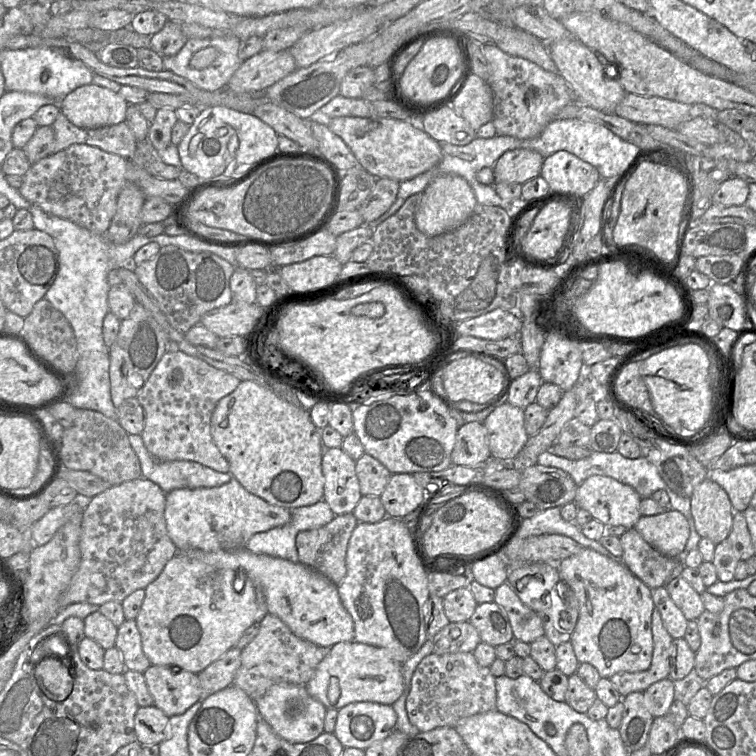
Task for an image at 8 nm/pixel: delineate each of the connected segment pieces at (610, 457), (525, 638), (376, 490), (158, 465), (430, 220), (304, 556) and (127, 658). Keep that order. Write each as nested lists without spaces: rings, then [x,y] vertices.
[[[545,451],[538,456],[537,464],[544,467],[555,467],[562,469],[572,477],[577,486],[582,484],[588,477],[592,475],[604,475],[612,477],[621,483],[633,487],[641,497],[650,497],[656,490],[664,490],[670,499],[669,507],[681,512],[687,518],[690,528],[690,535],[686,546],[677,559],[677,565],[674,567],[673,577],[680,576],[681,571],[684,568],[684,558],[691,550],[698,548],[698,543],[701,537],[696,531],[694,520],[691,514],[690,498],[682,497],[673,492],[659,475],[654,464],[652,464],[643,456],[636,459],[630,459],[624,457],[617,451],[612,453],[592,451],[589,456],[579,460],[566,459],[557,456],[550,451]]]
[[[507,582],[495,589],[494,602],[507,613],[515,640],[530,644],[544,635],[541,618],[523,604]]]
[[[364,453],[355,465],[362,496],[378,496],[383,493],[392,473],[376,458]]]
[[[129,434],[142,470],[142,477],[156,483],[166,494],[179,488],[217,487],[231,481],[232,475],[218,472],[195,461],[160,461],[146,449],[141,435]]]
[[[454,174],[434,178],[422,192],[422,199],[415,212],[415,224],[427,236],[438,236],[460,227],[471,216],[477,200],[469,183]]]
[[[353,513],[336,515],[328,524],[304,530],[296,536],[296,549],[299,563],[321,573],[334,584],[339,585],[346,575],[346,554],[348,542],[358,520]]]
[[[125,620],[118,627],[115,646],[120,651],[126,670],[144,673],[152,665],[143,652],[141,635],[135,620]]]

